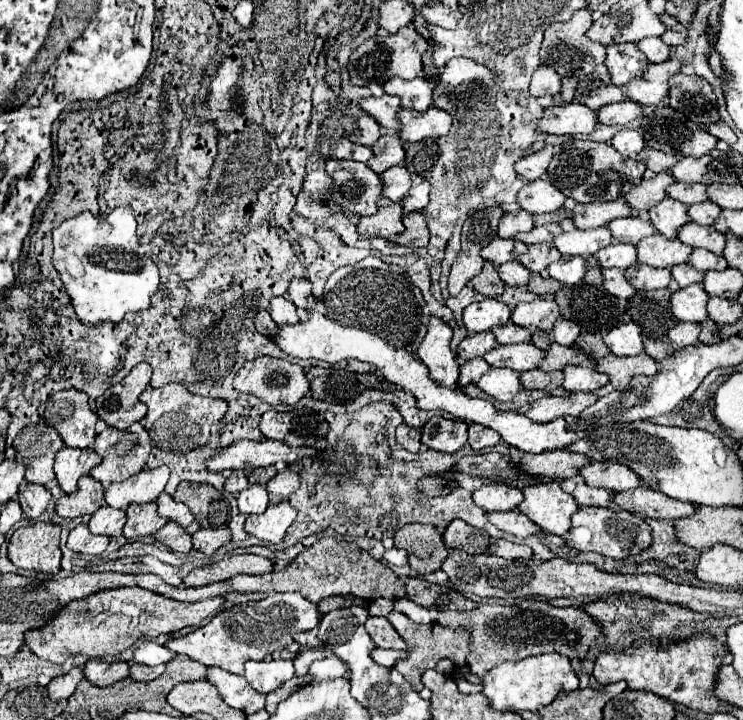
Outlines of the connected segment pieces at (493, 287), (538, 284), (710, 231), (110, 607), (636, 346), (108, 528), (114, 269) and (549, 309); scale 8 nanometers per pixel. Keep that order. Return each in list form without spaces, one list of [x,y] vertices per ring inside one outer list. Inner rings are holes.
[[[484,262],[482,272],[476,278],[472,278],[472,286],[476,292],[480,292],[482,296],[488,296],[488,298],[496,298],[504,290],[504,282],[500,280],[496,268],[490,262]]]
[[[532,272],[532,276],[530,276],[530,282],[528,282],[528,290],[530,292],[534,292],[534,294],[538,294],[538,296],[548,296],[548,294],[554,294],[554,292],[558,292],[562,288],[562,284],[560,282],[556,282],[556,280],[552,280],[550,276],[540,276],[540,274],[534,274]]]
[[[688,222],[684,224],[680,230],[678,230],[678,236],[676,236],[680,242],[692,246],[692,248],[706,248],[714,254],[722,254],[724,250],[724,234],[720,234],[718,230],[714,228],[708,228],[708,226],[698,226],[694,222]]]
[[[110,588],[90,594],[64,606],[46,626],[26,632],[26,646],[38,658],[62,664],[68,656],[84,654],[98,658],[104,654],[118,654],[134,646],[142,638],[156,638],[160,634],[174,634],[186,626],[200,626],[206,618],[216,614],[224,598],[206,598],[200,602],[176,602],[144,588]]]
[[[634,322],[612,328],[604,336],[604,344],[616,356],[636,356],[636,354],[644,352],[642,338],[640,338],[640,328]]]
[[[102,506],[100,510],[96,510],[96,514],[92,514],[88,528],[92,534],[106,534],[106,536],[116,536],[122,532],[122,526],[126,522],[126,512],[124,510],[116,510],[110,506]]]
[[[128,206],[114,208],[106,218],[94,216],[92,212],[82,212],[66,222],[62,222],[54,232],[54,254],[52,264],[70,296],[72,308],[82,324],[86,326],[100,326],[106,320],[108,322],[120,322],[124,314],[128,312],[140,312],[144,308],[150,308],[150,296],[156,292],[160,284],[158,268],[154,262],[146,256],[138,256],[138,238],[136,238],[136,226],[134,226],[134,212]]]
[[[536,298],[532,302],[516,304],[512,308],[510,320],[522,328],[552,330],[554,322],[560,318],[560,308],[552,298]]]

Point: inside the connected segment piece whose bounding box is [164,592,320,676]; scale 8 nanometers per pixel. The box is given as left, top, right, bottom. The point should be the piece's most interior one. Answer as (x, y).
(245, 632)

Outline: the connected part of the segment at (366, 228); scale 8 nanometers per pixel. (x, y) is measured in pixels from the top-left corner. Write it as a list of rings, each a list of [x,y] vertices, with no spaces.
[[[380,196],[378,198],[378,210],[376,214],[372,216],[362,216],[356,224],[358,228],[358,234],[362,238],[374,238],[374,236],[380,236],[380,238],[394,238],[398,234],[402,234],[404,230],[404,224],[402,224],[402,208],[400,204]]]

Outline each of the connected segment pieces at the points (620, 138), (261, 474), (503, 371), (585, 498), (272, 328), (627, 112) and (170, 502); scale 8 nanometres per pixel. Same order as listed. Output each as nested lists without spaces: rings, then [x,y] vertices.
[[[624,128],[618,130],[612,138],[612,146],[622,154],[622,156],[636,156],[644,148],[644,138],[638,130]]]
[[[266,466],[266,468],[254,468],[250,474],[248,474],[248,480],[250,484],[262,484],[266,486],[268,480],[272,480],[276,476],[276,466]]]
[[[490,368],[476,386],[494,400],[512,400],[522,388],[520,374],[508,368]]]
[[[578,482],[576,490],[572,492],[572,496],[576,498],[578,506],[606,506],[606,508],[616,508],[614,500],[612,500],[612,492],[608,490],[600,490],[600,488],[592,488],[586,482]]]
[[[258,310],[258,314],[254,316],[254,326],[256,326],[256,330],[260,334],[264,334],[268,338],[276,336],[276,332],[278,332],[278,324],[272,322],[272,318],[270,318],[270,314],[266,310]]]
[[[624,100],[618,104],[610,104],[610,106],[602,106],[600,110],[596,110],[598,114],[598,122],[600,124],[616,124],[616,126],[626,126],[632,120],[640,118],[642,114],[642,106],[638,106],[632,100]]]
[[[160,494],[158,500],[156,500],[156,504],[158,504],[158,514],[160,514],[162,518],[180,524],[180,526],[182,526],[184,530],[188,530],[190,534],[194,534],[194,532],[198,530],[196,518],[192,516],[192,512],[190,512],[190,508],[188,508],[186,504],[174,502],[174,498],[168,496],[168,494]]]

